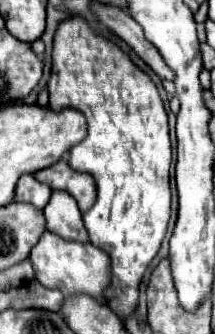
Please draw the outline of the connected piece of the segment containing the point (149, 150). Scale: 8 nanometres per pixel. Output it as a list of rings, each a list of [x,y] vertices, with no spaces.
[[[73,16],[57,26],[53,38],[51,54],[51,78],[49,108],[63,110],[67,106],[77,108],[87,118],[87,138],[69,150],[69,166],[87,172],[95,178],[97,200],[89,212],[83,214],[85,228],[91,242],[111,256],[111,284],[103,292],[103,302],[119,316],[129,316],[139,300],[139,282],[155,258],[161,240],[167,232],[169,212],[171,212],[171,188],[169,188],[169,168],[171,168],[171,140],[167,126],[167,112],[163,108],[161,96],[151,80],[131,58],[109,38],[97,34],[83,16]]]

